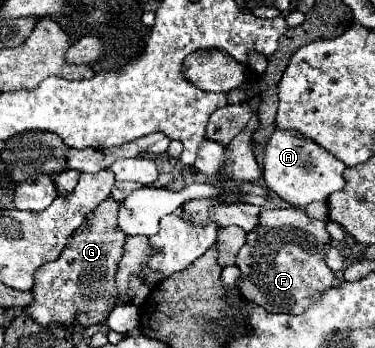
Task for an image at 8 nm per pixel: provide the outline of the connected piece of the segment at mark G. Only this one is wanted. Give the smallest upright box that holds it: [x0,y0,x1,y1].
[27,198,125,326]

